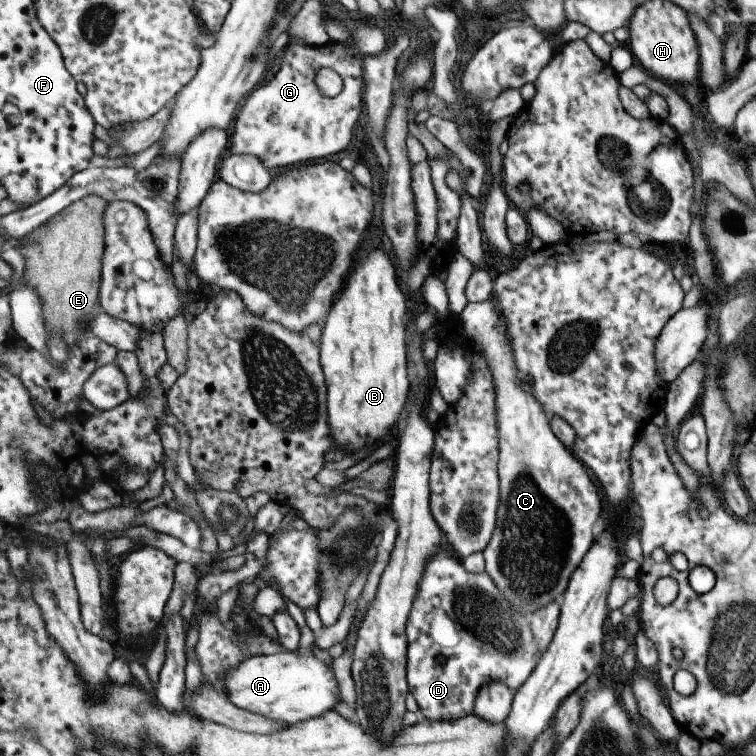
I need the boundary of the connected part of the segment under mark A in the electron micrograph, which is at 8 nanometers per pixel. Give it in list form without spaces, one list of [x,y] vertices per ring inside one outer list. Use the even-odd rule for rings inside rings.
[[[285,650],[276,655],[255,655],[228,670],[222,678],[228,699],[237,707],[288,725],[321,716],[339,702],[339,682],[333,668],[319,658],[301,658]]]

